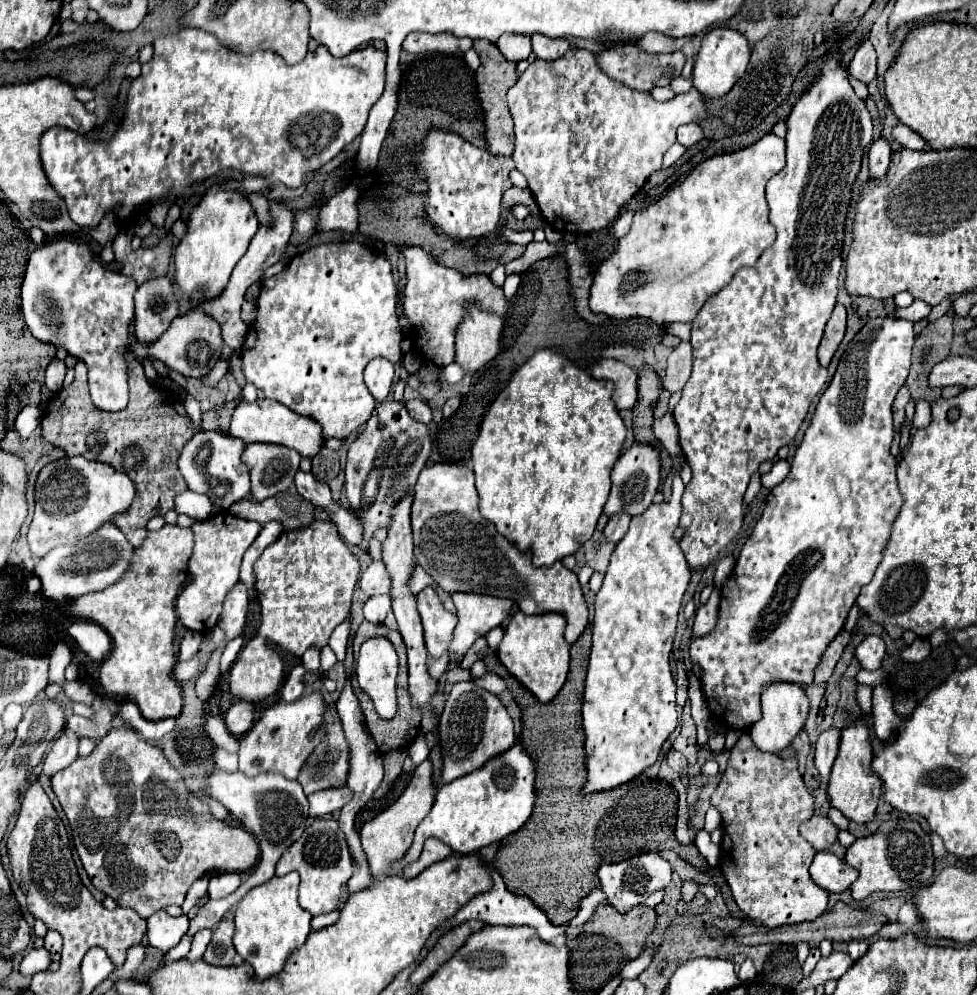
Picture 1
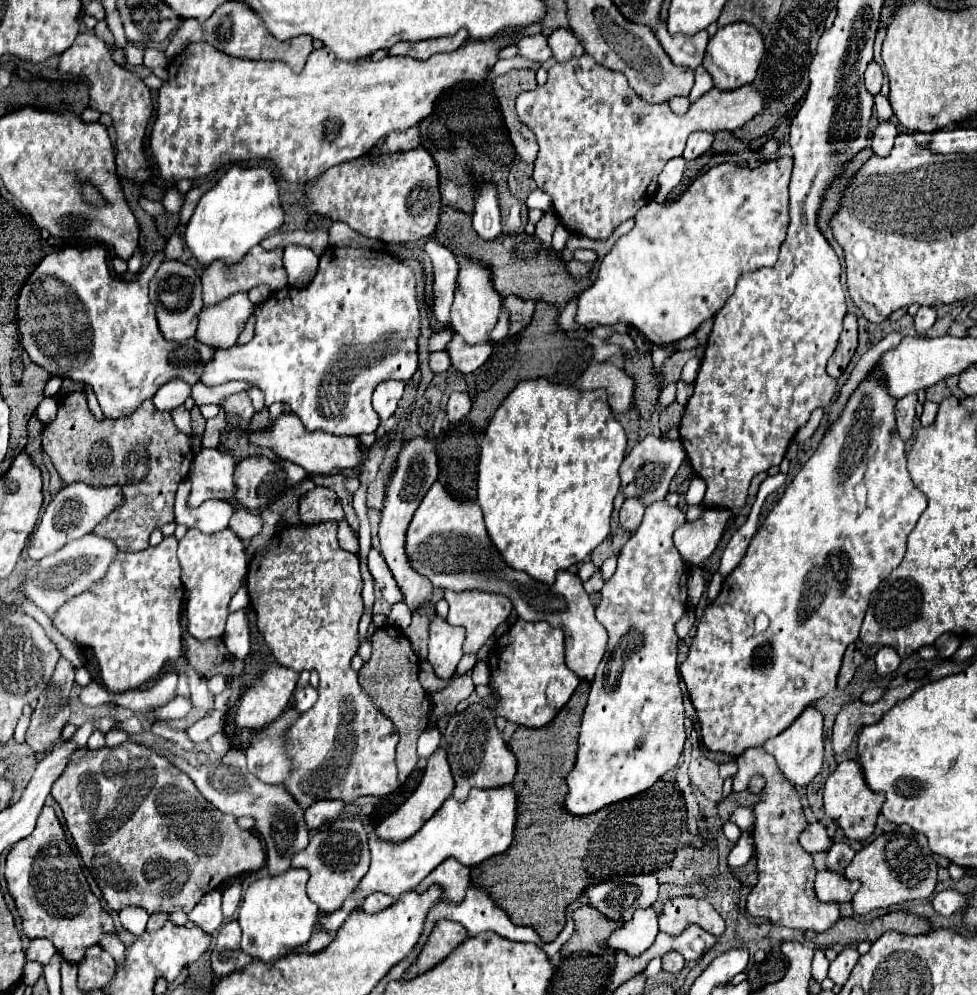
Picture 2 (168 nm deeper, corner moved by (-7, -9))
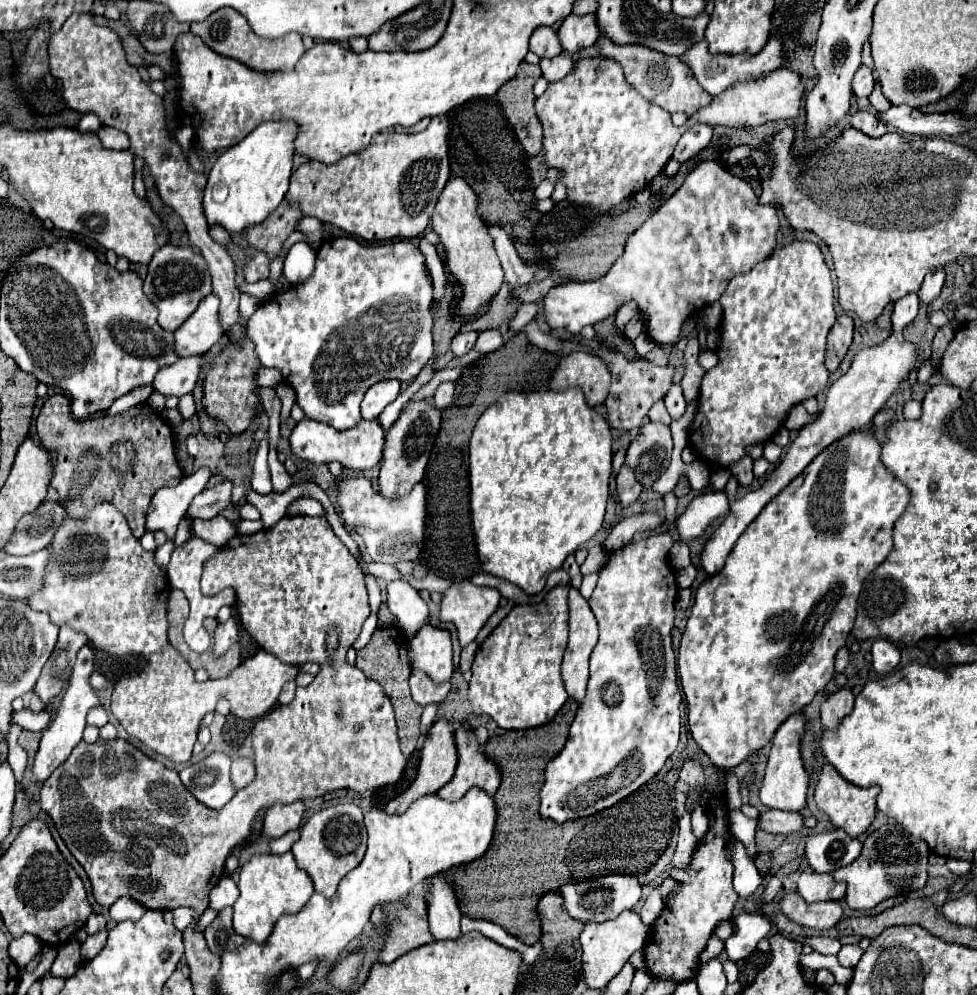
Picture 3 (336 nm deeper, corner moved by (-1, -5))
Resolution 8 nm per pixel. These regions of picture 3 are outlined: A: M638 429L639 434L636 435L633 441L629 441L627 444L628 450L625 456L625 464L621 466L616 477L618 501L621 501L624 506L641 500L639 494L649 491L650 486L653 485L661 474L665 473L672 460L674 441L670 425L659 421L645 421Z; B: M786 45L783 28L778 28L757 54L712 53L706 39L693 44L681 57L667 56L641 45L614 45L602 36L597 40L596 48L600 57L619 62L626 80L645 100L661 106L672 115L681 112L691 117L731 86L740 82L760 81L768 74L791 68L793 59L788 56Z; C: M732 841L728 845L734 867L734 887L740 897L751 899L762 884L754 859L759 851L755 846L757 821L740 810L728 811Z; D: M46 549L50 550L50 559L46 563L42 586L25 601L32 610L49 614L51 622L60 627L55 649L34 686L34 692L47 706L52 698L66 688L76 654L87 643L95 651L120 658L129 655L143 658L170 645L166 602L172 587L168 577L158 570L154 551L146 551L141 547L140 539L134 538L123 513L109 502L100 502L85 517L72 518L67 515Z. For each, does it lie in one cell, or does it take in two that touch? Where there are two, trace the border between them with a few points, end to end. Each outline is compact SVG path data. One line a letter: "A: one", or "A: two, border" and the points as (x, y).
A: two, border (625, 463), (634, 471), (634, 476), (645, 490)
B: two, border (680, 57), (696, 81), (713, 97)
C: two, border (732, 837), (741, 844), (745, 852), (753, 859)
D: two, border (59, 626), (69, 625), (74, 629), (81, 630), (86, 635), (88, 642)

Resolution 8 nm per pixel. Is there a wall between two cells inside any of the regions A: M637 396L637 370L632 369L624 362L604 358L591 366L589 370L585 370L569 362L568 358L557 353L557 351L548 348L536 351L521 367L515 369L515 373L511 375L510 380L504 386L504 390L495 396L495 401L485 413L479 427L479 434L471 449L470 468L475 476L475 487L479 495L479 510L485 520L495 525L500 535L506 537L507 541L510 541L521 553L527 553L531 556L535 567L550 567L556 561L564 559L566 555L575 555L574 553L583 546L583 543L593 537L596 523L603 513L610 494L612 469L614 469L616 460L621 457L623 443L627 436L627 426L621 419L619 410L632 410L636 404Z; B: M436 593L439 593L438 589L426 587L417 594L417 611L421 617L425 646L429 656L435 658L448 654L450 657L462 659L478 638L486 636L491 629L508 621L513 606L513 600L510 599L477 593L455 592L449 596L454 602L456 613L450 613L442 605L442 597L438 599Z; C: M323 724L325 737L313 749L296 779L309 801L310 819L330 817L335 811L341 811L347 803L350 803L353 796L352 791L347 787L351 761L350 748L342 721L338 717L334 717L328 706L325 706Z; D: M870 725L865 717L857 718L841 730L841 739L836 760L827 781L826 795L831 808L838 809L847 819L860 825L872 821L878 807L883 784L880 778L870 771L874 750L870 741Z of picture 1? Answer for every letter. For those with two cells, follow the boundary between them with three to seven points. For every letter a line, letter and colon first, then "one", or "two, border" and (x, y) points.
A: two, border (589, 370), (595, 378), (607, 379), (613, 384), (612, 399), (618, 410)
B: two, border (455, 613), (457, 623), (453, 628), (447, 653)
C: two, border (346, 786), (323, 788), (306, 795)
D: one

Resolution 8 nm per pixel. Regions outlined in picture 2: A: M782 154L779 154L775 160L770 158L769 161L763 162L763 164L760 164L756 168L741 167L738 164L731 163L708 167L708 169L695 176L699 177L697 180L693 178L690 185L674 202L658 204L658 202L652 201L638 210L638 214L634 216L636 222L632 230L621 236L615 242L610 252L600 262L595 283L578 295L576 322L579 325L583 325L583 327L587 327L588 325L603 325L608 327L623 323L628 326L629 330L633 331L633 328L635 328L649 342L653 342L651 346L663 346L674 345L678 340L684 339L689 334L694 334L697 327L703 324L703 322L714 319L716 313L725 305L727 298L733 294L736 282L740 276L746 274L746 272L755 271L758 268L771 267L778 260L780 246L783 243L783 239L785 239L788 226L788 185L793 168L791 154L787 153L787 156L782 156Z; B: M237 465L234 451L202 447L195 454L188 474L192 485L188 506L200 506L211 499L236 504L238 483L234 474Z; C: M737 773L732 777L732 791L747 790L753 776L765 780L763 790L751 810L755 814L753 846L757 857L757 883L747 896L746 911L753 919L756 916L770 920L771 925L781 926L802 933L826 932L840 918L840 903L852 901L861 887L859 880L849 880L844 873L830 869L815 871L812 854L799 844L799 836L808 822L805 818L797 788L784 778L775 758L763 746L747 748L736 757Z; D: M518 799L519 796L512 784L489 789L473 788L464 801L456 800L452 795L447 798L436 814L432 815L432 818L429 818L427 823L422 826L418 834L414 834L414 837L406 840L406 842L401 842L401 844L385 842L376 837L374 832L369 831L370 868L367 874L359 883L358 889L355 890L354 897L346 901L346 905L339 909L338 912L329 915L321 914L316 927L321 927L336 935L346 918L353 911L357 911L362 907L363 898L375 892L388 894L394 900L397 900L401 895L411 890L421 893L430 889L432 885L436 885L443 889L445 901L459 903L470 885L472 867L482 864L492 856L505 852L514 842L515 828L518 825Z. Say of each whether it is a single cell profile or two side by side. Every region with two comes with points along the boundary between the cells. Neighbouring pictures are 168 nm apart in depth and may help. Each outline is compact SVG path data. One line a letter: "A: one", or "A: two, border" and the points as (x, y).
A: one
B: one
C: two, border (816, 872), (813, 883), (815, 894), (822, 901), (836, 901), (839, 903)
D: two, border (471, 867), (464, 865), (455, 857), (446, 857), (414, 889)

